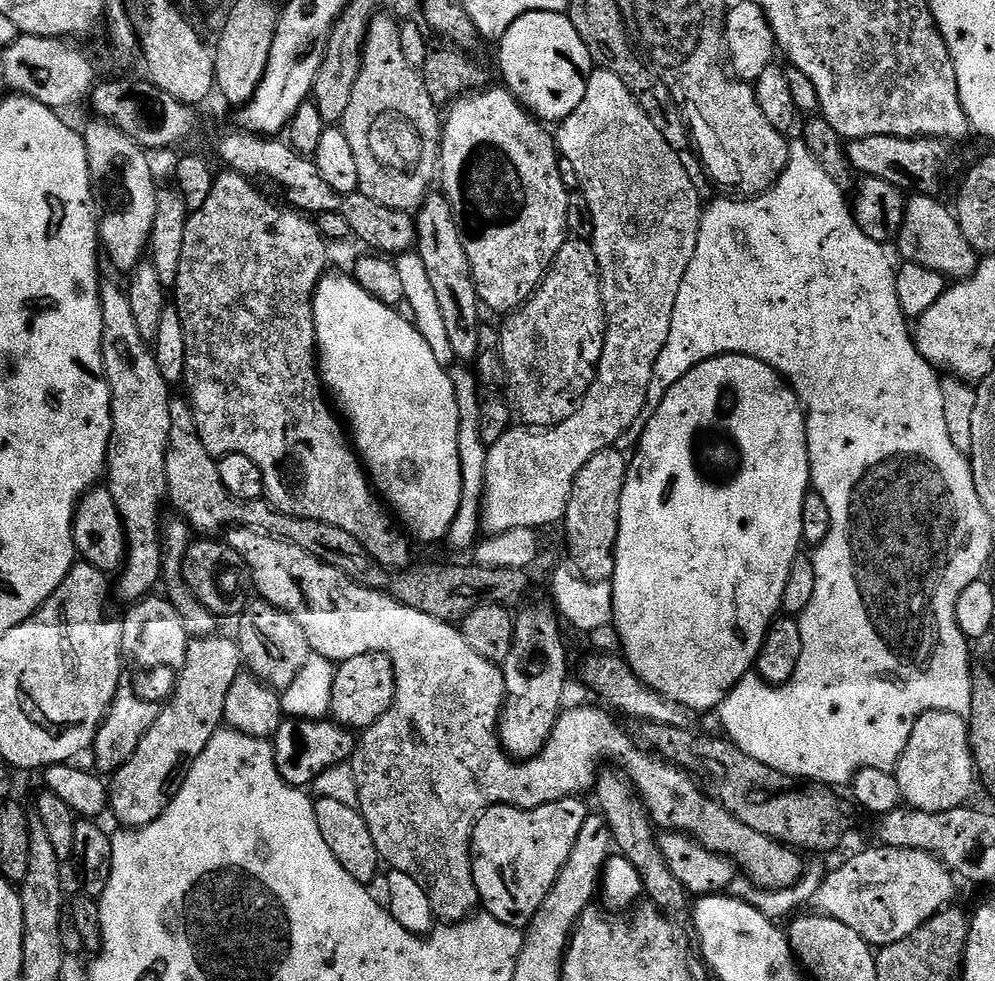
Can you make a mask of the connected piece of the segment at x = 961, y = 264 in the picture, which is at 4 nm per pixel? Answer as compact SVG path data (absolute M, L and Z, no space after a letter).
M912 194L907 197L904 206L904 221L898 237L901 257L907 263L926 266L952 282L967 280L976 272L978 254L966 242L956 213L951 207L943 204L943 199L935 196Z

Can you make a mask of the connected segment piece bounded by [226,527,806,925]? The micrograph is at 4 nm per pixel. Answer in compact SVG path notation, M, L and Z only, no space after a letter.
M231 527L227 529L226 542L234 550L238 550L248 564L250 584L254 592L256 592L255 595L259 599L265 600L268 604L273 604L275 608L289 612L294 618L294 622L298 622L298 626L302 626L302 631L306 633L306 642L310 642L315 655L333 662L358 658L358 654L366 654L367 652L381 652L386 654L386 658L390 658L394 678L396 679L394 702L390 706L390 710L386 714L382 714L382 718L378 718L378 722L374 722L374 726L365 728L359 733L356 749L351 754L350 763L354 774L354 782L358 782L358 807L361 814L364 815L366 826L370 826L370 834L374 834L374 846L378 846L381 861L391 871L410 874L410 878L414 878L414 882L418 882L418 886L422 886L422 890L426 890L426 898L430 898L432 914L437 921L443 922L445 925L458 924L461 920L469 919L477 911L480 904L480 895L474 886L474 874L472 873L472 831L476 825L476 819L487 808L492 808L496 804L509 804L515 808L537 808L543 804L558 802L567 796L580 796L585 794L584 792L591 793L596 787L596 777L601 771L602 765L600 763L603 762L604 756L608 760L613 760L616 763L613 765L632 781L632 787L636 789L636 795L640 797L649 818L652 819L652 823L657 829L682 832L685 836L691 836L692 839L698 841L706 850L728 857L743 875L747 876L752 883L757 884L760 888L789 888L791 884L797 884L801 876L804 875L806 864L800 861L801 853L799 851L789 848L787 844L780 844L776 840L772 840L766 834L758 834L758 830L750 830L750 826L738 822L738 818L734 818L730 814L730 810L726 810L718 801L712 799L711 795L702 790L701 785L683 768L665 760L662 756L653 754L649 749L637 743L633 733L631 736L616 721L619 719L611 711L605 710L603 707L600 707L601 709L565 707L557 718L554 730L542 751L537 756L529 758L529 760L519 761L504 751L498 735L500 711L504 709L504 669L501 665L482 658L482 654L477 654L471 648L470 642L466 642L463 631L455 623L439 620L430 614L422 614L418 610L400 603L387 591L363 588L355 580L351 580L346 574L342 574L342 570L314 558L314 554L310 554L306 550L302 550L298 546L289 544L277 537L261 534L257 529Z

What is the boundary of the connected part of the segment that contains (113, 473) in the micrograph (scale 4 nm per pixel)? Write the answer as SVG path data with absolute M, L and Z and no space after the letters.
M108 278L100 281L100 305L102 306L102 362L104 363L104 373L108 379L110 386L110 394L112 395L112 437L108 443L108 463L106 465L106 487L109 494L114 498L114 506L118 506L118 514L124 519L124 536L128 539L128 551L124 557L124 563L119 569L120 576L120 596L127 602L135 602L143 600L145 596L153 591L152 588L161 583L162 577L162 546L160 538L162 535L162 519L160 520L160 507L166 504L168 494L168 483L166 482L166 450L168 449L168 439L170 438L170 426L172 425L172 402L173 393L170 394L170 385L166 378L162 378L162 370L158 370L158 362L152 355L152 349L149 341L142 338L142 334L138 331L138 326L134 323L134 313L130 311L130 298L127 291L116 280L108 280Z

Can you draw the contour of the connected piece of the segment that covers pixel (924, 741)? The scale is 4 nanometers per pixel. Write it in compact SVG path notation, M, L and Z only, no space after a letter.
M942 710L919 716L914 722L910 742L906 742L906 750L902 750L902 758L896 764L894 775L907 807L927 812L965 807L969 803L972 783L978 780L976 763L972 760L967 719Z

